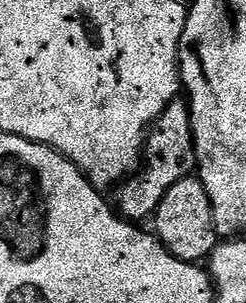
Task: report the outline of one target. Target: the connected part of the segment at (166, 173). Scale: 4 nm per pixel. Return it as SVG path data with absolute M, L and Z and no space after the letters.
M181 98L172 100L164 113L158 116L146 136L144 162L140 170L117 188L119 191L116 210L127 221L149 220L160 205L164 193L168 193L168 189L172 189L176 181L184 181L195 174L198 158L194 148L194 134L189 125L184 125L184 103L183 111L182 103Z

